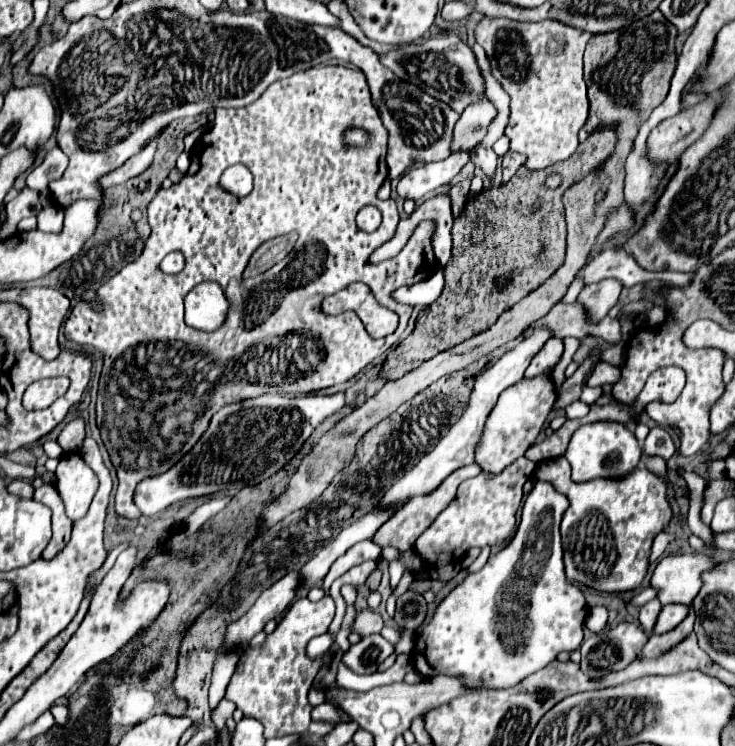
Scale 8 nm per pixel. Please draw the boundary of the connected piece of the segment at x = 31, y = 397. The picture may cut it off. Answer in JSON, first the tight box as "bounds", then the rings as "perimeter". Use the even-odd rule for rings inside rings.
{"bounds":[24,377,68,411],"perimeter":[[[56,377],[56,379],[40,379],[32,383],[26,393],[24,393],[24,407],[28,411],[36,409],[46,409],[50,407],[60,395],[64,395],[68,389],[68,379],[66,377]]]}

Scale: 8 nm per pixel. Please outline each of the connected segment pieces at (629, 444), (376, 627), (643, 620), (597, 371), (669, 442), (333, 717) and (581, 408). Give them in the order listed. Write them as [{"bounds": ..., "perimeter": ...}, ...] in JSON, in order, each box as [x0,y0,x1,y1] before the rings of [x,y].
[{"bounds":[564,421,642,483],"perimeter":[[[596,421],[582,425],[580,429],[574,431],[570,445],[564,453],[564,457],[572,465],[572,479],[580,483],[598,477],[620,477],[640,463],[640,455],[642,447],[638,445],[632,429],[616,421]]]},{"bounds":[350,609,384,637],"perimeter":[[[362,609],[362,611],[356,611],[356,617],[354,617],[350,631],[358,633],[360,637],[366,637],[372,633],[380,633],[382,627],[384,627],[384,621],[382,621],[380,613],[370,611],[370,609]]]},{"bounds":[640,599,662,635],"perimeter":[[[658,599],[646,603],[646,605],[640,609],[640,625],[642,625],[642,629],[644,629],[648,635],[654,633],[654,625],[656,625],[656,621],[658,621],[660,611],[662,611],[662,603],[660,603]]]},{"bounds":[588,363,620,387],"perimeter":[[[598,363],[592,371],[592,375],[588,377],[588,385],[590,387],[602,387],[602,385],[614,385],[616,381],[620,381],[620,367],[610,365],[610,363]]]},{"bounds":[644,427,676,462],"perimeter":[[[652,427],[648,437],[646,437],[644,451],[650,455],[658,455],[667,462],[674,455],[676,447],[666,428]]]},{"bounds":[312,703,340,725],"perimeter":[[[322,703],[322,705],[312,709],[312,721],[334,725],[334,723],[340,721],[340,711],[334,705],[330,705],[330,703]]]},{"bounds":[564,401,590,419],"perimeter":[[[576,401],[570,407],[566,407],[564,411],[566,411],[566,417],[568,419],[576,419],[576,417],[584,417],[590,411],[590,405],[586,405],[582,401]]]}]

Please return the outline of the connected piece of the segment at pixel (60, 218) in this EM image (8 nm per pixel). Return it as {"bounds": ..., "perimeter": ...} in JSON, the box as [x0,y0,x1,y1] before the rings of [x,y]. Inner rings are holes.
{"bounds":[38,209,64,233],"perimeter":[[[42,209],[38,215],[38,229],[44,233],[60,233],[64,223],[64,211],[62,209]]]}

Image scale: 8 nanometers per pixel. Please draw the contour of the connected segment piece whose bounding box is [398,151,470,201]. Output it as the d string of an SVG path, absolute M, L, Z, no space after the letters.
M460 151L452 153L444 161L416 165L410 171L406 171L398 181L398 195L402 199L414 199L414 201L422 199L424 195L434 193L442 185L448 185L468 161L470 161L468 151Z

